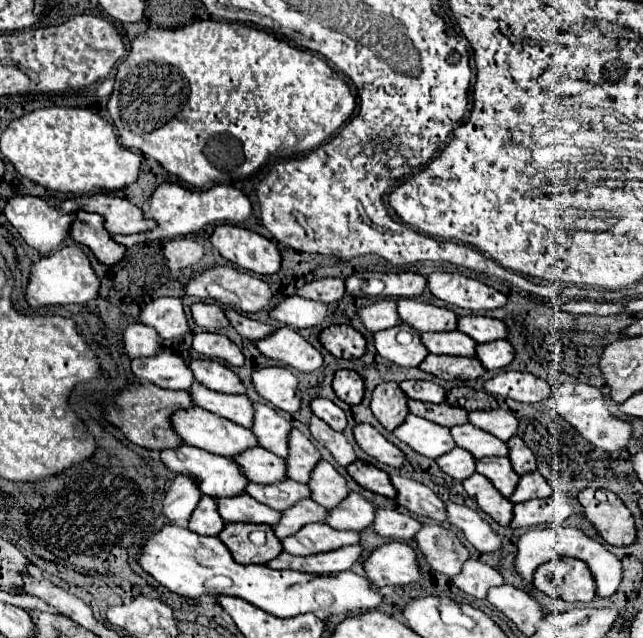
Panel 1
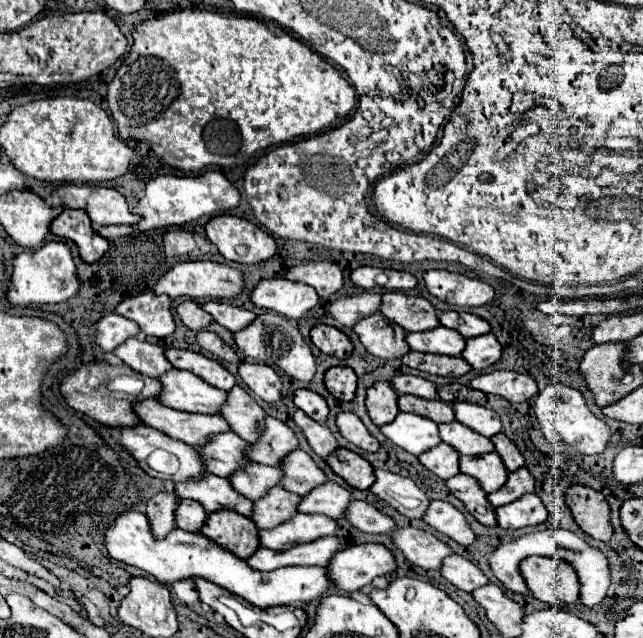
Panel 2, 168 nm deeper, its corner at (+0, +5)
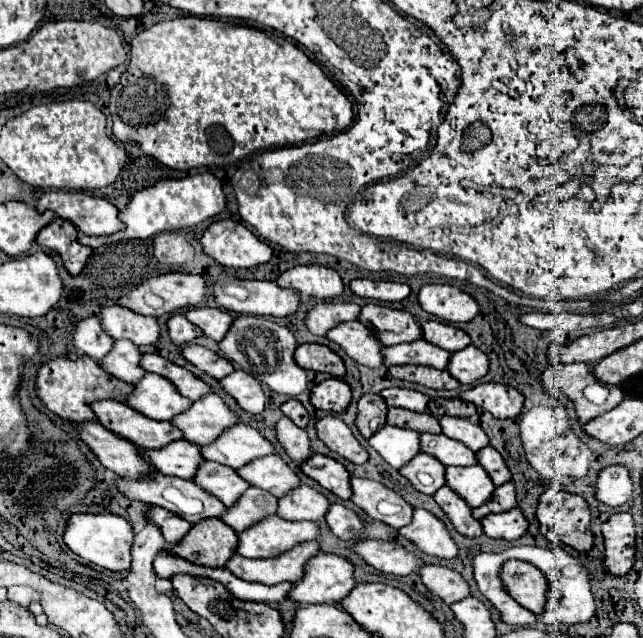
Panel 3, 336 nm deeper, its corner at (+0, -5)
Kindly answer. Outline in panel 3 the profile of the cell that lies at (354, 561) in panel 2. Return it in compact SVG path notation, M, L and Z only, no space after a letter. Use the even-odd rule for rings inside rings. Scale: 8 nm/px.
M319 551L305 563L303 577L293 583L287 597L295 603L337 603L353 587L353 565L343 557Z

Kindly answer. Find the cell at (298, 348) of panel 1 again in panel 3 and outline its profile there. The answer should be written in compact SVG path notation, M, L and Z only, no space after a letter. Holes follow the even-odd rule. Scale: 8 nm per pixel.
M239 315L233 319L227 335L219 343L219 349L229 361L235 361L243 371L265 383L271 391L283 393L289 397L295 397L305 391L307 387L307 373L305 369L297 367L293 359L293 351L297 347L297 341L293 333L265 317L251 317L251 315Z

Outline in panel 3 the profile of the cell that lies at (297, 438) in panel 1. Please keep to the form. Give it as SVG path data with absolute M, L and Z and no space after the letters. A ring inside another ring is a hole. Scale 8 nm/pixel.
M241 423L225 429L213 443L201 447L205 461L217 461L233 469L269 453L275 453L273 445L259 431Z

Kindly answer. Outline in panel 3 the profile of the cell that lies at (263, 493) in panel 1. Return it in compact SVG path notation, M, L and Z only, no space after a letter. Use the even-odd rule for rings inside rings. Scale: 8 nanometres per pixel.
M203 461L197 467L193 483L205 489L209 495L217 497L227 507L233 503L233 499L237 499L237 495L241 495L241 491L249 487L231 467L209 461Z

